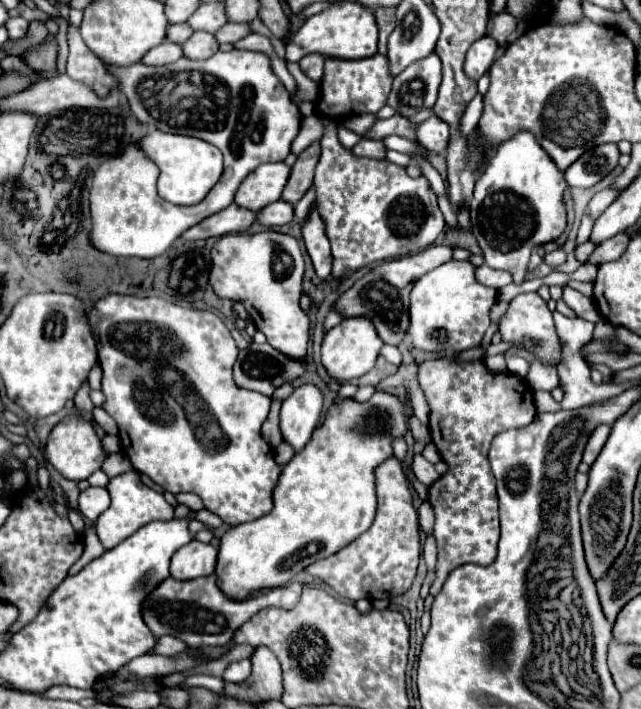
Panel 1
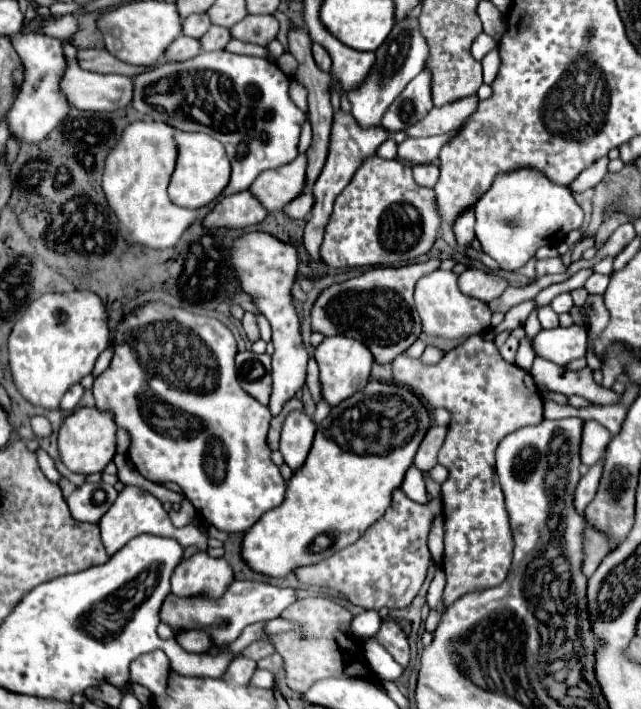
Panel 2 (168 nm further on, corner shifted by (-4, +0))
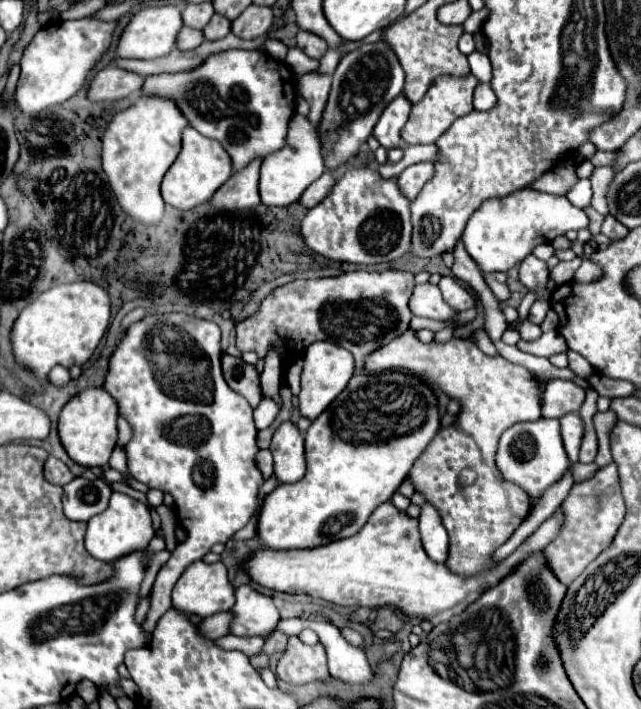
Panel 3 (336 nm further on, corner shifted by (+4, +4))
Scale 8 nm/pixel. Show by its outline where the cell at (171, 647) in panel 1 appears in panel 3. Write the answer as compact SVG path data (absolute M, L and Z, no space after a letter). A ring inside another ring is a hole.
M226 611L226 613L218 613L218 615L210 615L206 619L200 621L198 625L198 633L210 641L218 639L218 637L224 637L228 635L228 625L230 625L230 619L232 615Z

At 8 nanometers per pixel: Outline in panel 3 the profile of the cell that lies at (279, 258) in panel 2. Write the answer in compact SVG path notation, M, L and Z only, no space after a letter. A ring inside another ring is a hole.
M262 397L260 405L254 409L254 423L258 429L266 429L278 415L280 407L276 405L276 401L272 397Z

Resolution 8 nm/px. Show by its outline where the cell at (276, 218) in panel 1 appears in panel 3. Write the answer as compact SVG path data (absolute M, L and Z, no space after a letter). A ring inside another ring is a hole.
M324 173L320 179L316 179L304 193L302 193L302 197L300 197L300 205L304 205L304 207L308 207L308 209L312 209L314 205L318 205L328 193L330 193L330 189L332 189L332 185L336 183L336 179L330 175L330 173Z

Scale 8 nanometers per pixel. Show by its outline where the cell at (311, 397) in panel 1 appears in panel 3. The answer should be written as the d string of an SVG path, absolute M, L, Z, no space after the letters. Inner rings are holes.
M284 421L276 429L270 451L274 455L274 473L280 483L294 483L304 477L304 435L292 421Z

